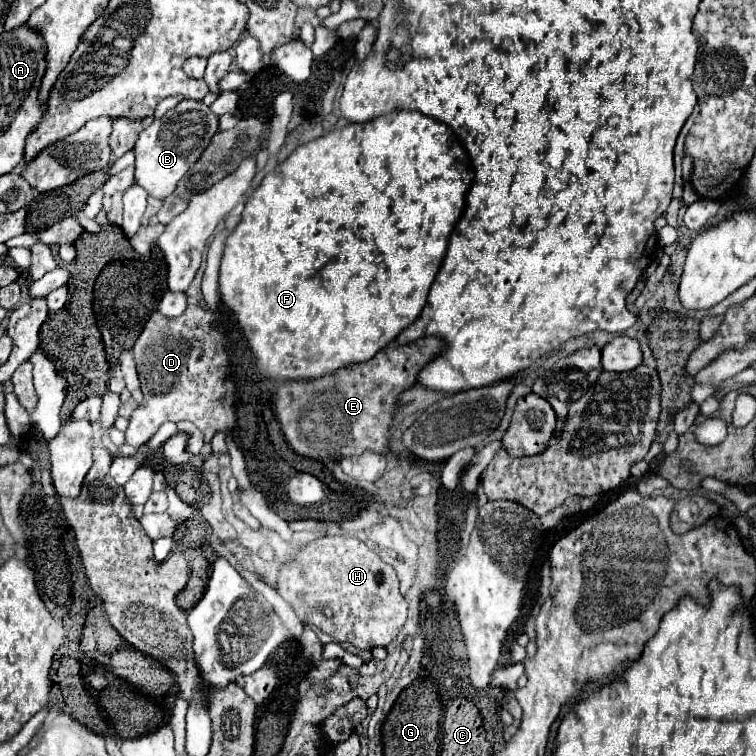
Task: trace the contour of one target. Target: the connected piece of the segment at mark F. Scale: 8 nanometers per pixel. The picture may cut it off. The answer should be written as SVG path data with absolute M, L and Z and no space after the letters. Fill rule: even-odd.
M393 111L367 123L349 123L341 129L333 129L327 135L297 147L279 167L269 171L261 185L247 197L241 223L227 237L219 269L221 299L243 327L257 359L259 373L271 379L313 379L329 375L349 363L363 363L397 339L397 335L419 317L427 303L429 287L445 259L449 235L465 209L471 181L473 163L455 133L445 123L417 111Z

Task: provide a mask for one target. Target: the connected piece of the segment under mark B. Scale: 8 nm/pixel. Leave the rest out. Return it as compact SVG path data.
M185 99L169 109L161 119L155 119L143 129L133 145L135 153L135 183L141 185L151 197L165 199L189 167L201 157L211 137L217 133L217 115L201 101Z

